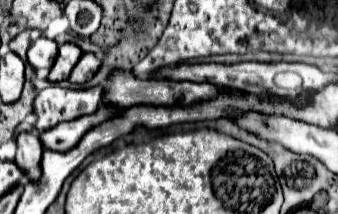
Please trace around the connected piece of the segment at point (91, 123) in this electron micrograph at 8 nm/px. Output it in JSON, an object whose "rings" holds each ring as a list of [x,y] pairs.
{"rings":[[[101,107],[97,111],[97,115],[85,115],[85,119],[73,119],[73,121],[67,121],[67,123],[59,123],[57,127],[53,127],[49,131],[43,131],[39,135],[41,145],[45,149],[65,153],[73,145],[79,143],[79,139],[85,135],[85,131],[89,131],[89,127],[95,127],[97,123],[103,123],[105,119],[113,117],[119,111],[121,109],[115,109],[115,107]]]}

